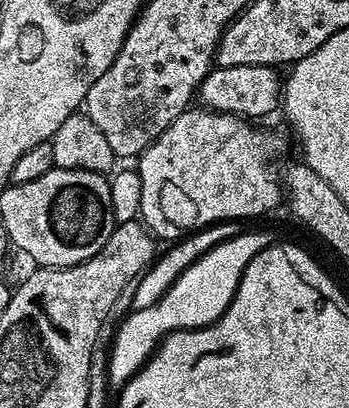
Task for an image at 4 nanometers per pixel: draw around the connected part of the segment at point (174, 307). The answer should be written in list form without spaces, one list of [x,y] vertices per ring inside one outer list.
[[[243,231],[231,240],[215,245],[188,266],[154,305],[131,311],[130,317],[119,326],[114,336],[114,345],[110,348],[110,365],[106,368],[106,376],[111,386],[115,390],[125,388],[126,383],[145,366],[146,361],[154,355],[154,349],[170,333],[204,328],[220,319],[236,294],[248,262],[252,262],[260,250],[269,248],[271,243],[272,237],[266,232]]]

